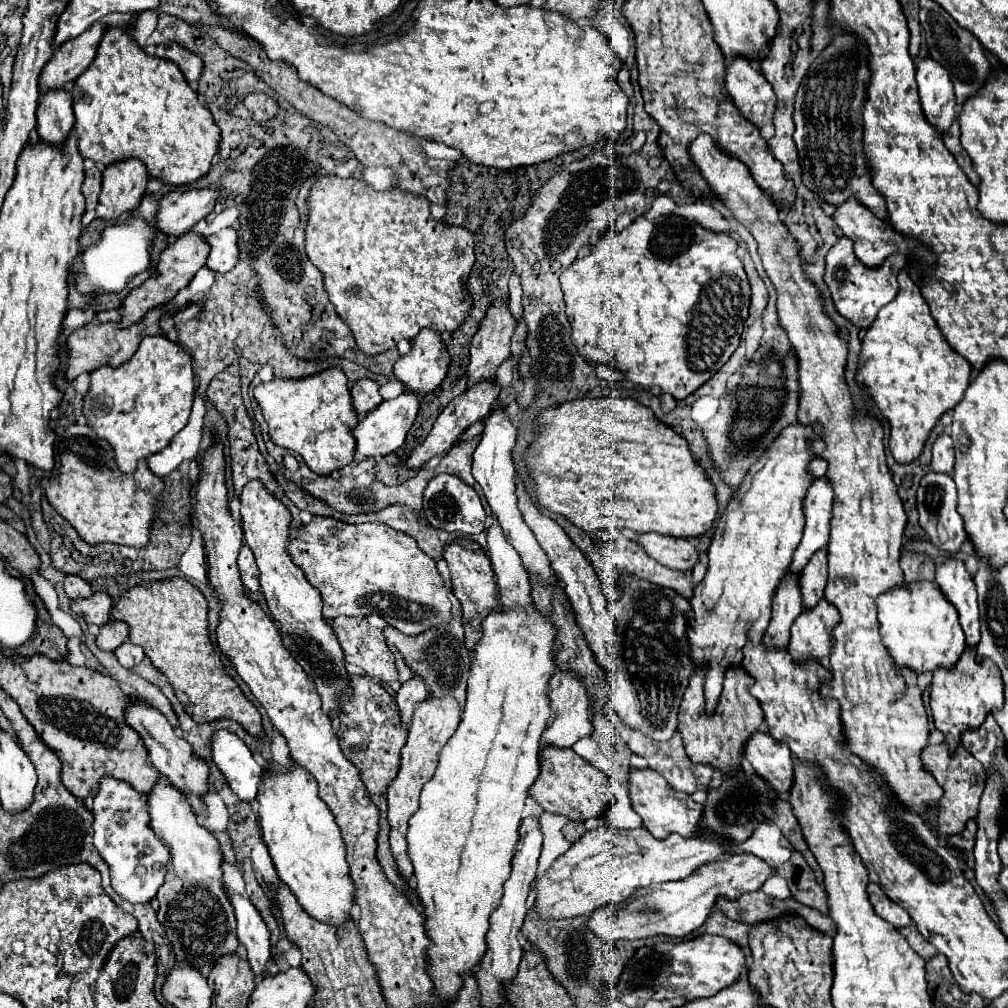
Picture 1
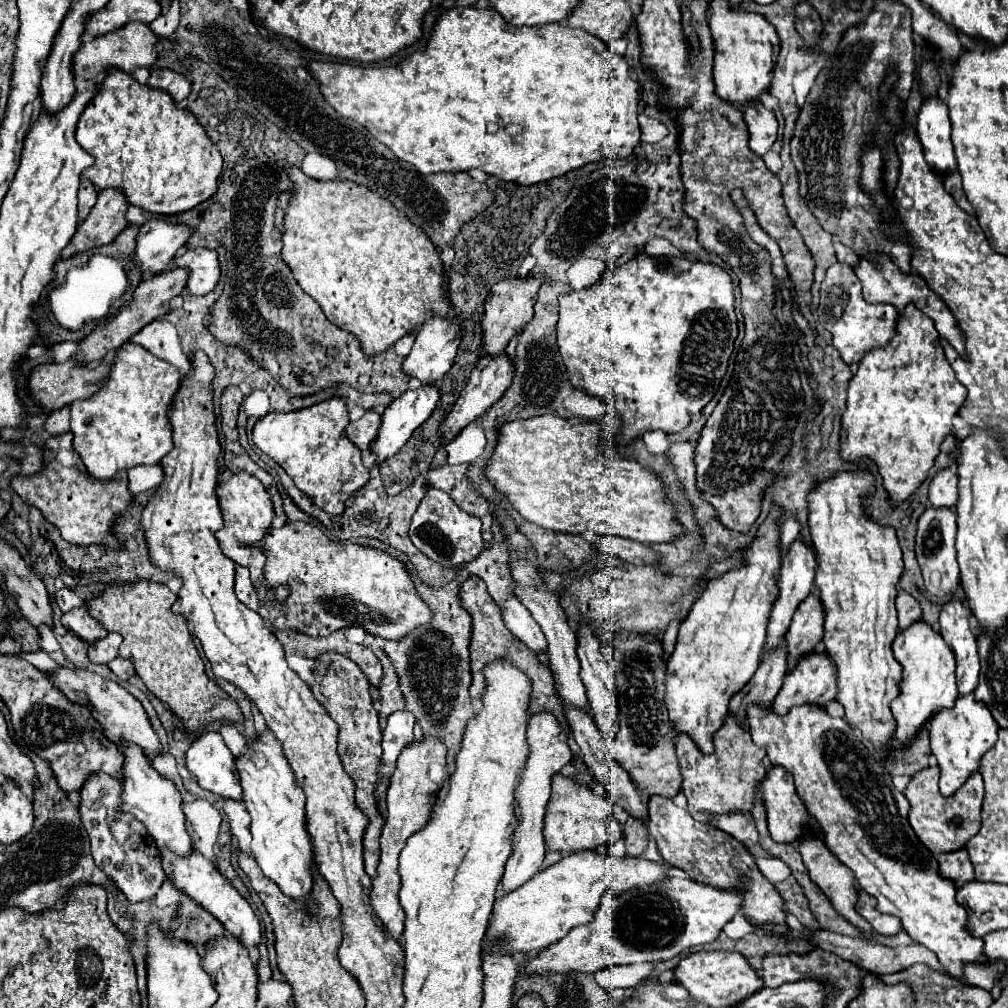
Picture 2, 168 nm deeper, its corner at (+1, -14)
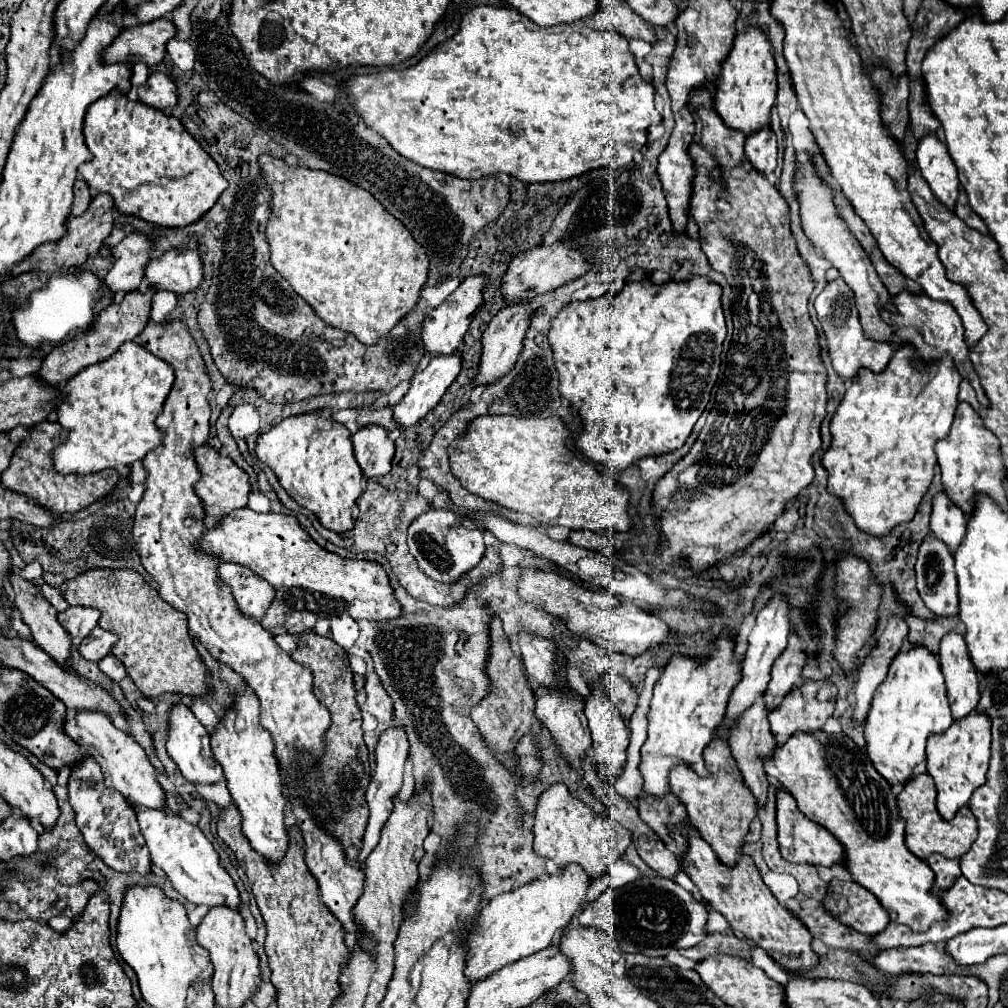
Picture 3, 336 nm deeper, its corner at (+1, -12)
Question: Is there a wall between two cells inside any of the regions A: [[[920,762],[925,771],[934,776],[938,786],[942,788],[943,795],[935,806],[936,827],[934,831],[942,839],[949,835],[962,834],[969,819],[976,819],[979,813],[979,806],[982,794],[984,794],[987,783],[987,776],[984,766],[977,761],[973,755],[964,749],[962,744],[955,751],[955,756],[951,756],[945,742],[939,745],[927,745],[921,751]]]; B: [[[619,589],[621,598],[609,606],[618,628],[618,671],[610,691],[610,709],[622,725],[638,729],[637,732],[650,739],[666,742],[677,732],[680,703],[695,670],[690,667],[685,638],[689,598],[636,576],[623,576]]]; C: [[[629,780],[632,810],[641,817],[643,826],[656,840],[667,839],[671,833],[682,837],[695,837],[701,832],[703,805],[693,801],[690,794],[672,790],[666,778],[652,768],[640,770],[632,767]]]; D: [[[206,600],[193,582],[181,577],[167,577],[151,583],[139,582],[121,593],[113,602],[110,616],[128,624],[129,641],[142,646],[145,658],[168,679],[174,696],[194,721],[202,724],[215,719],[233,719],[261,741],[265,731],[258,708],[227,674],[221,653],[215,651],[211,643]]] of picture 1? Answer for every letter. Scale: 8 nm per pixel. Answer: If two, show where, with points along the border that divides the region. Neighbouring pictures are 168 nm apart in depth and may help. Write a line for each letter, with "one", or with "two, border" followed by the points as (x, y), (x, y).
A: one
B: one
C: one
D: one

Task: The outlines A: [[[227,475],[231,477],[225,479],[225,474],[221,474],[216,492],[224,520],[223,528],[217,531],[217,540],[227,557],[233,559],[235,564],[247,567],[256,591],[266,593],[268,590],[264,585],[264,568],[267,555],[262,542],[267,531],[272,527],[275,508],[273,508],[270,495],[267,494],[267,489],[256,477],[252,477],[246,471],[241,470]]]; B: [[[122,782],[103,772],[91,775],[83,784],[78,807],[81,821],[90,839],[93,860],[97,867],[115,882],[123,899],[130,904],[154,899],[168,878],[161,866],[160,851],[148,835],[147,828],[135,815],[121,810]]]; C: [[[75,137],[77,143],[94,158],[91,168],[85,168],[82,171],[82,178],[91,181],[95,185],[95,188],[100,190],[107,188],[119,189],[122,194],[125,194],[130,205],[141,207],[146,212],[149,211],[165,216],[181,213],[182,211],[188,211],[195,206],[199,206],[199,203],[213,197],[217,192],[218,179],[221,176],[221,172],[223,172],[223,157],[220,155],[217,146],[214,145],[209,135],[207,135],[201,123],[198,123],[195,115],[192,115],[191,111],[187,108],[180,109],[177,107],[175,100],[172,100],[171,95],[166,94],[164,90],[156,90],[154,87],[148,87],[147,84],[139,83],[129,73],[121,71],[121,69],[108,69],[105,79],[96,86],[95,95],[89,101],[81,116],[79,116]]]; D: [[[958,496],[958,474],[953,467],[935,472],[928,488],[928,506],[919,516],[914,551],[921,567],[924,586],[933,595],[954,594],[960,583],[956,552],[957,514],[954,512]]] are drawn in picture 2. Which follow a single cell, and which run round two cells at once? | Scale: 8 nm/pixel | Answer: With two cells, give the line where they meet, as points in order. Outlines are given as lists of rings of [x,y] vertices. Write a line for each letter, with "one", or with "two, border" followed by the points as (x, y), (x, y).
A: one
B: one
C: one
D: two, border (928, 504), (941, 506), (953, 508)

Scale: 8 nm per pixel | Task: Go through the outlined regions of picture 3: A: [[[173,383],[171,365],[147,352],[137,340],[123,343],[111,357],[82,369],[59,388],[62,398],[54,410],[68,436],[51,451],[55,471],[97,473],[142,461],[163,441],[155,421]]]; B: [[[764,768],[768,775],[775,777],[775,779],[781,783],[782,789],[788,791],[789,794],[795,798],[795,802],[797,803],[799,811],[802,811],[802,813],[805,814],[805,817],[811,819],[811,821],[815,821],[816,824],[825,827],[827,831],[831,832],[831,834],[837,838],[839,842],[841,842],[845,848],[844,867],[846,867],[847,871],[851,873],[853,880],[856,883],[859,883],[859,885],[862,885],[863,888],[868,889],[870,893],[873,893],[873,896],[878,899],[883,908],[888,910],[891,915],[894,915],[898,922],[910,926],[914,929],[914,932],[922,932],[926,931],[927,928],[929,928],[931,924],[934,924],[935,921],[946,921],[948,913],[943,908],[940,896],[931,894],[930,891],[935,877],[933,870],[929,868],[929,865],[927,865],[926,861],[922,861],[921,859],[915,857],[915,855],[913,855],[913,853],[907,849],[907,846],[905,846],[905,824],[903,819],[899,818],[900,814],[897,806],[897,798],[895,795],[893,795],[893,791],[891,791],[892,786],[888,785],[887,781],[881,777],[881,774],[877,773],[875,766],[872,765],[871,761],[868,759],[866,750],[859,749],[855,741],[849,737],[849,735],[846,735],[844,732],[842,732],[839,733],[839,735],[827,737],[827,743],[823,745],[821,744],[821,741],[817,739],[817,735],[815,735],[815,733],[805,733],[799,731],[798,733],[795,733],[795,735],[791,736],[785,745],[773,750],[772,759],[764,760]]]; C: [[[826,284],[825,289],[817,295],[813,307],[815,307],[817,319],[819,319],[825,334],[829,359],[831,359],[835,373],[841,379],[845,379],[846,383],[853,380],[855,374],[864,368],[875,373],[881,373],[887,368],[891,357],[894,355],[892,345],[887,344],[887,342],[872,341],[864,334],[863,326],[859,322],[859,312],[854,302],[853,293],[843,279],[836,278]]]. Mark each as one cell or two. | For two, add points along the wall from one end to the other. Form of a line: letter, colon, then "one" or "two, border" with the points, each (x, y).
A: one
B: one
C: one

